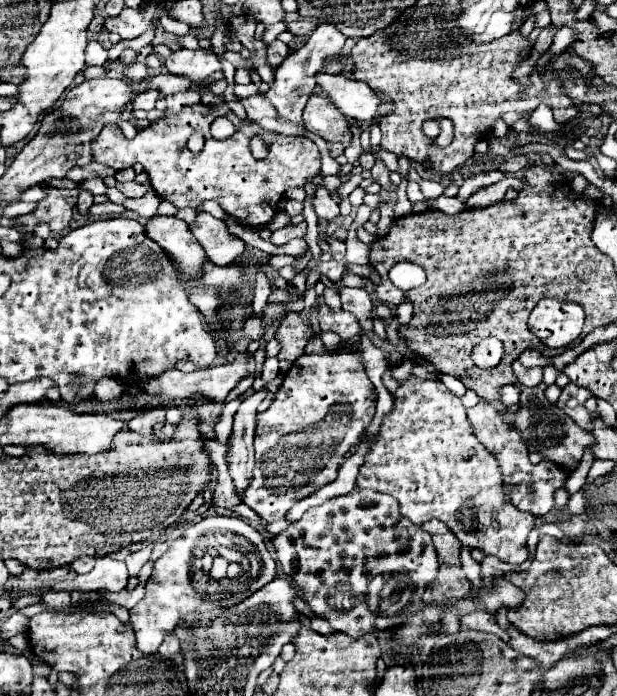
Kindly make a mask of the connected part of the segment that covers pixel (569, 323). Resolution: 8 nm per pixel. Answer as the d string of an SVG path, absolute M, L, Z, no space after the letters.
M542 299L530 313L529 328L547 346L571 344L581 336L581 306L575 302Z

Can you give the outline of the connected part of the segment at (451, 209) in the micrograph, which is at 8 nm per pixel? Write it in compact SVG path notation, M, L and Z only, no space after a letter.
M439 196L435 202L431 202L429 206L433 206L433 208L437 208L437 210L441 210L441 212L445 212L445 214L459 214L463 208L465 208L465 204L459 200L459 198L447 198L447 196Z

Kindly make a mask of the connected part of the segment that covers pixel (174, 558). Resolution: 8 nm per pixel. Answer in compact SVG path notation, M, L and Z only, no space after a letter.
M189 530L177 538L169 550L155 562L153 574L145 584L145 598L131 608L131 626L137 636L137 648L143 654L155 654L163 640L179 628L179 622L187 614L209 612L209 602L205 602L189 582L189 562L193 558L193 544L189 544Z

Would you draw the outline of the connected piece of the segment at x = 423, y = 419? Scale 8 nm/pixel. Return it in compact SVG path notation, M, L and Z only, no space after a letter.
M411 376L399 384L395 392L395 408L385 416L377 432L375 446L357 474L357 486L397 498L401 514L417 526L433 518L445 522L467 548L479 548L483 554L493 554L509 564L521 564L527 560L527 536L533 530L533 516L517 510L517 506L509 502L495 456L473 438L461 398L441 380L421 380Z

